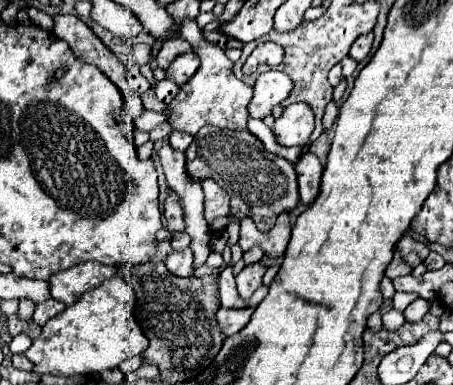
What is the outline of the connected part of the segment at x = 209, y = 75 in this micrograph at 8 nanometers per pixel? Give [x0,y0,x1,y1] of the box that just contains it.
[169,20,253,136]

